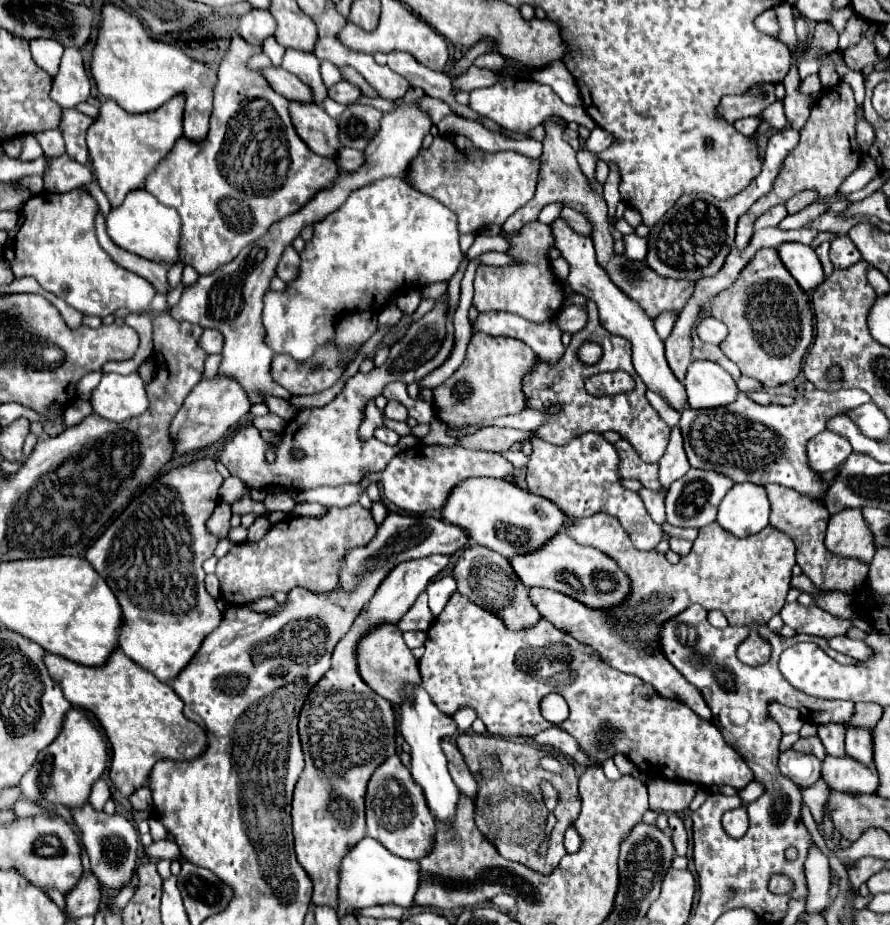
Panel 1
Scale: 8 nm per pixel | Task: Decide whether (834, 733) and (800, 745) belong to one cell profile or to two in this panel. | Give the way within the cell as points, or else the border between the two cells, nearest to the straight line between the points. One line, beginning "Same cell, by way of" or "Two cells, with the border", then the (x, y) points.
Two cells, with the border (817, 735), (821, 739), (823, 746), (826, 748), (826, 755)

